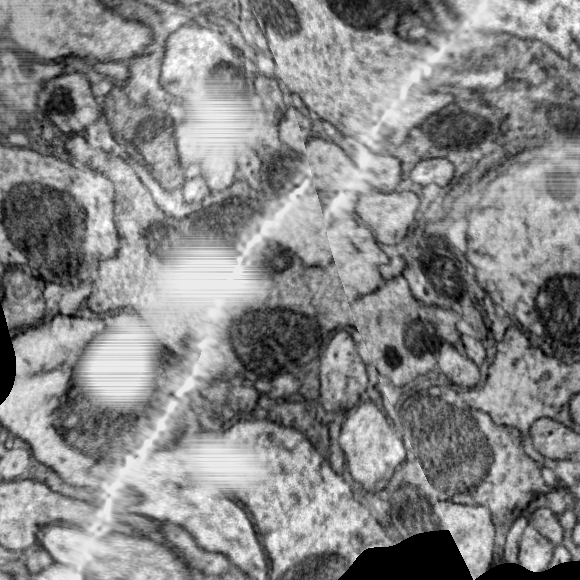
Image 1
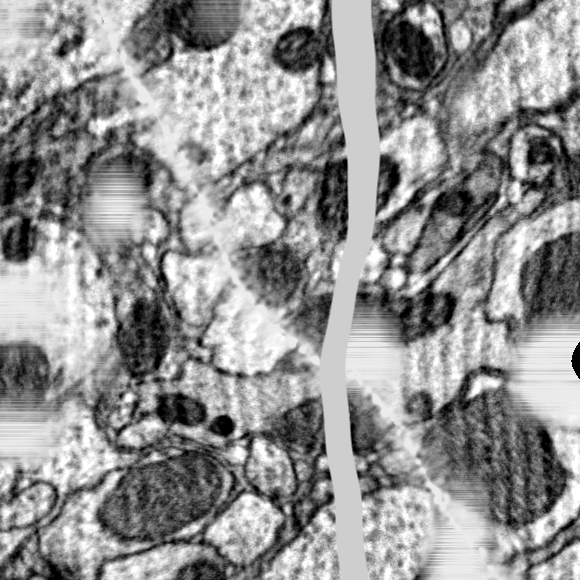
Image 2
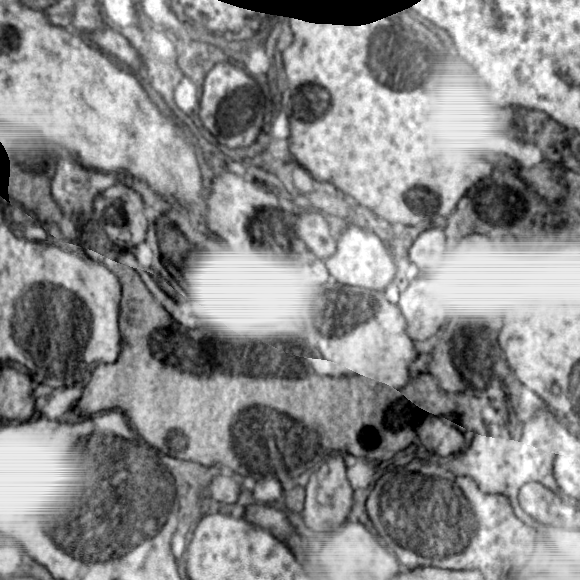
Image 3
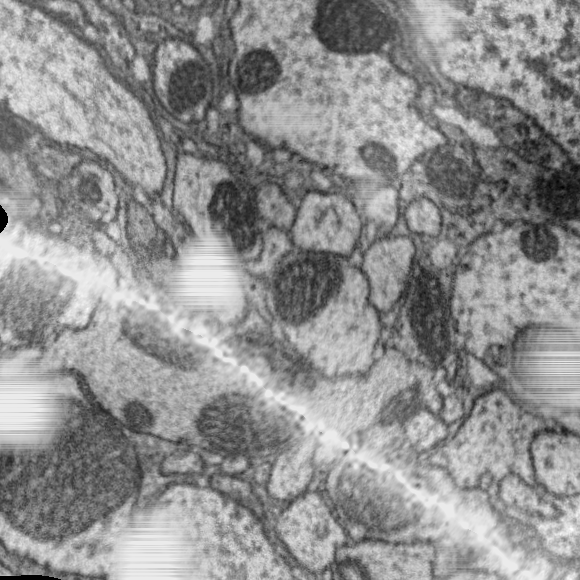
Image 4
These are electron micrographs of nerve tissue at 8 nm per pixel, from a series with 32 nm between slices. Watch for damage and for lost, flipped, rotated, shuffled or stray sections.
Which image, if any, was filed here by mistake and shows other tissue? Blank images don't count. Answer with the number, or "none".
none

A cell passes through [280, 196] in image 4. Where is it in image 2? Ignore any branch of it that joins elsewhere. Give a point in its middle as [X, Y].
[300, 183]

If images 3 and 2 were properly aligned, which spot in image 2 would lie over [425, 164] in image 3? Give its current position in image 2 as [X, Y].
[183, 121]

